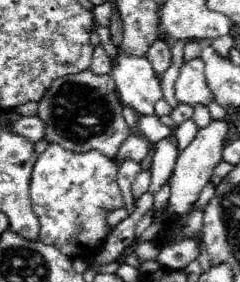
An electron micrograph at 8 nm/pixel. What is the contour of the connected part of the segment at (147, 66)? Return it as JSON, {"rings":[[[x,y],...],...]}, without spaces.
{"rings":[[[119,54],[113,62],[111,76],[125,106],[141,116],[155,112],[155,102],[163,98],[163,90],[161,80],[147,58]]]}

